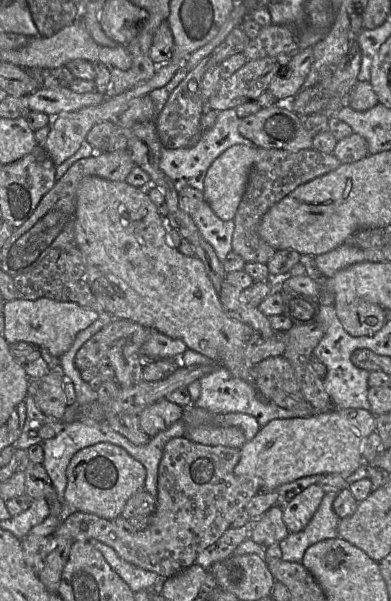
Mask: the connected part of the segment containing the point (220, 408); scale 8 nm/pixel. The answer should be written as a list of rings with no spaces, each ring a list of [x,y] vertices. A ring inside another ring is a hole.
[[[219,366],[212,373],[198,380],[201,385],[200,397],[193,403],[212,414],[244,413],[255,417],[260,427],[274,419],[299,418],[297,413],[263,400],[255,385],[249,381],[233,376],[226,368]]]

